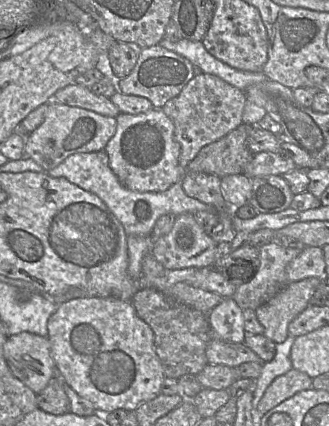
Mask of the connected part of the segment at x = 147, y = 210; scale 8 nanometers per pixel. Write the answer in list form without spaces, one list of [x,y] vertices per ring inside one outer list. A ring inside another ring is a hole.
[[[105,150],[70,155],[48,171],[51,177],[65,178],[83,190],[97,195],[121,223],[128,236],[150,236],[156,221],[164,214],[172,214],[176,217],[183,213],[194,214],[214,208],[189,197],[182,188],[181,179],[162,192],[136,192],[123,187],[109,166]]]

